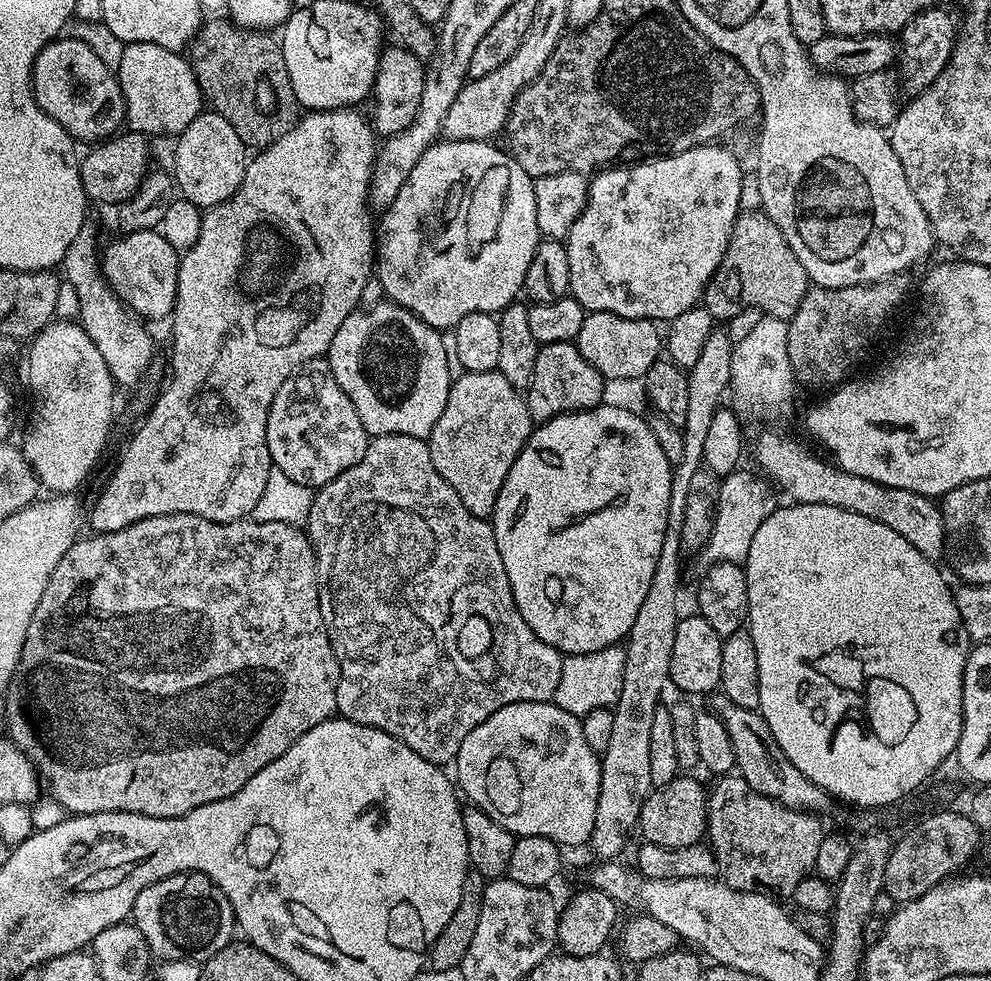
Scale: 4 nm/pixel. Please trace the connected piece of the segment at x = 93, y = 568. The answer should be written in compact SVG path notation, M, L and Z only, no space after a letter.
M166 514L165 516L151 516L142 518L133 524L113 527L106 532L89 534L90 536L77 539L62 554L62 562L54 566L54 574L50 574L50 582L46 582L46 590L42 590L42 599L38 602L38 610L34 610L34 618L30 618L30 630L26 630L26 642L22 646L20 661L16 672L12 676L12 685L8 687L8 699L6 714L3 719L8 723L6 736L17 745L32 760L33 766L42 777L43 783L50 791L51 799L57 800L65 810L65 813L85 816L95 812L129 812L130 814L146 814L150 818L178 818L182 814L190 814L198 806L206 806L206 802L218 802L222 798L230 798L262 766L270 766L274 758L286 754L306 730L314 730L322 722L333 719L337 715L336 695L338 694L338 682L340 681L340 663L332 649L332 643L327 632L323 631L324 619L320 609L320 591L318 590L318 578L316 577L316 550L308 538L308 533L303 527L286 522L258 522L251 518L235 520L219 524L210 522L210 518L202 518L198 514Z

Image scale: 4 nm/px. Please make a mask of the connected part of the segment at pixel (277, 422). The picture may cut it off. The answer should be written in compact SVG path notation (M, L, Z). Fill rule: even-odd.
M327 359L306 362L274 394L266 422L266 446L270 446L275 471L294 478L294 482L302 482L302 486L318 490L350 470L366 454L369 439L354 402L338 386Z

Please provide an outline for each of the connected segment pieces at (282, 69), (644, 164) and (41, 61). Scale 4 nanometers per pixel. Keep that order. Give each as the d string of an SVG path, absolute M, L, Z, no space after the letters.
M228 18L223 20L205 19L197 30L190 45L190 63L196 75L201 94L207 107L218 113L238 133L238 138L249 149L267 148L282 134L293 128L302 115L300 103L296 101L294 86L290 86L290 74L286 74L286 58L280 48L280 40L267 31L252 31L240 28Z
M713 142L710 144L699 144L697 148L691 148L690 150L682 150L676 152L672 156L657 156L655 158L645 158L639 162L629 163L627 166L609 166L603 170L597 171L595 175L591 177L588 185L588 201L586 206L582 210L582 214L576 219L576 221L570 226L568 235L566 237L566 243L568 245L568 257L570 258L570 286L568 287L569 293L575 298L577 302L584 307L585 313L590 312L609 312L610 314L618 314L622 318L638 318L639 320L650 320L653 322L671 322L678 318L680 314L697 307L704 299L704 287L710 282L712 275L718 270L718 266L722 262L722 258L726 254L726 246L730 242L730 234L732 228L736 224L736 218L741 213L739 199L741 197L742 182L745 178L745 169L740 169L740 160L731 152L728 148L723 148L723 143Z
M57 38L41 50L32 67L32 93L43 112L54 118L54 122L65 128L77 142L103 142L117 135L125 123L124 96L115 71L108 68L106 62L102 62L102 58L98 58L98 54L94 54L94 50L81 40Z

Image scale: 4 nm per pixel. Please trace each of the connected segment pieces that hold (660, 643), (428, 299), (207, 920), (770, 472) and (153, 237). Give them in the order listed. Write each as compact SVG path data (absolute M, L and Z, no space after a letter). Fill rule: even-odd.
M662 548L658 558L658 566L654 566L654 578L650 578L650 590L646 590L646 598L638 609L638 618L634 618L634 626L629 630L624 648L624 669L622 670L622 690L618 694L618 702L612 708L614 726L610 729L610 746L600 756L600 789L598 790L598 810L594 814L594 830L590 848L597 852L601 861L619 857L628 835L640 823L642 802L648 797L654 785L650 778L650 729L654 723L654 710L662 706L660 695L664 687L669 687L670 653L674 650L674 630L678 630L681 609L676 609L680 600L680 559L682 552L676 548Z
M446 140L431 144L418 158L414 170L410 170L410 178L402 182L402 190L398 190L398 198L389 208L383 209L378 220L378 231L374 236L374 276L379 280L384 296L389 301L413 312L422 322L426 322L437 330L452 330L462 321L466 314L488 312L499 314L521 295L526 278L526 269L534 259L534 250L541 242L538 230L538 214L534 214L534 180L518 166L518 162L503 147L495 148L495 143L487 140Z
M175 872L170 878L146 886L134 902L130 920L146 938L153 957L161 961L206 961L232 943L238 928L226 894L200 872Z
M776 430L760 432L756 436L756 460L763 475L781 493L785 492L789 501L797 504L821 504L838 506L838 510L850 510L862 514L862 518L874 518L882 526L890 526L914 546L928 560L939 561L946 552L944 519L935 499L914 494L914 490L902 490L898 486L882 486L882 482L870 482L870 478L858 478L836 467L835 463L819 460L802 445L790 440Z
M160 230L124 232L117 240L110 241L102 248L102 271L104 277L108 279L108 285L114 290L114 294L125 308L145 321L160 320L163 316L164 319L171 317L172 307L176 305L179 269L180 256L174 246L170 246Z

